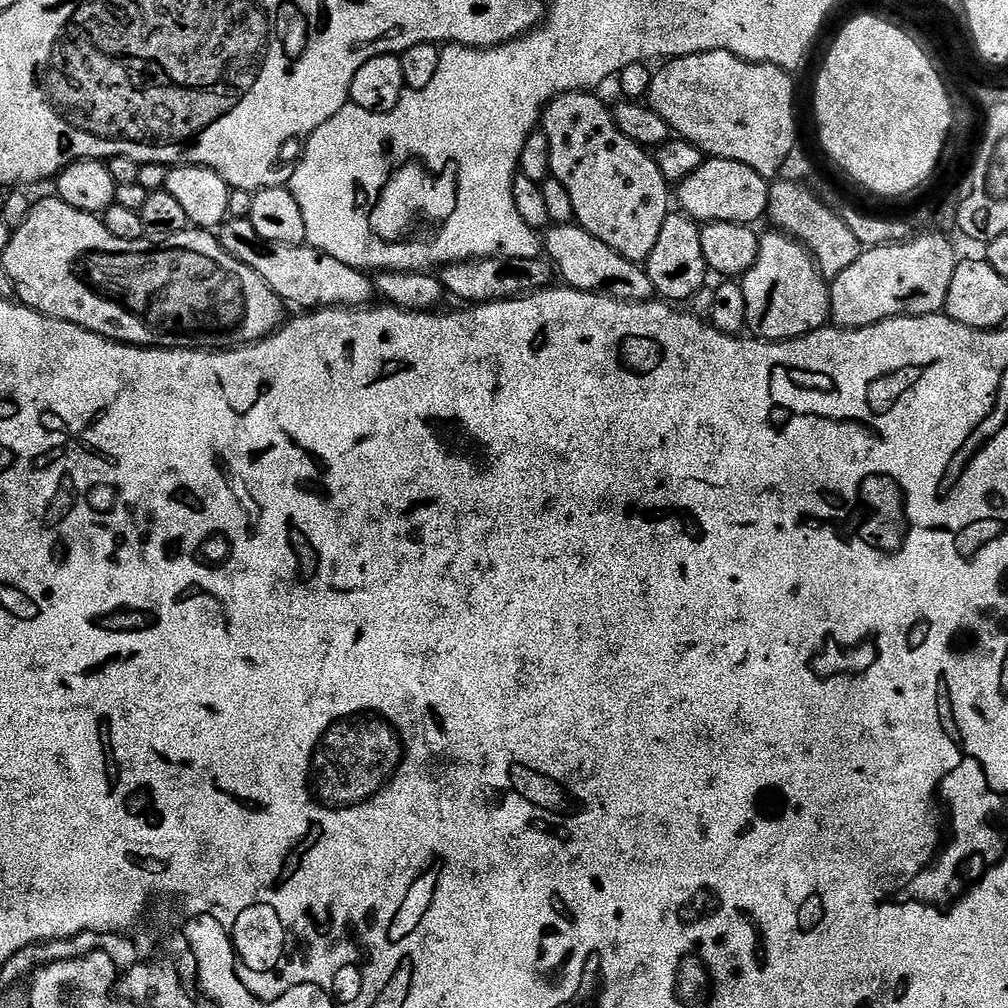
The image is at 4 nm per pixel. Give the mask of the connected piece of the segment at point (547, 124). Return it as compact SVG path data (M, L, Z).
M591 91L567 92L554 97L542 113L542 131L550 142L551 179L566 186L570 202L574 202L575 223L594 234L594 238L606 242L606 246L622 254L622 258L647 261L650 250L654 250L654 245L658 242L662 222L666 222L670 214L670 185L656 165L653 153L626 138L626 134L618 130L610 108Z

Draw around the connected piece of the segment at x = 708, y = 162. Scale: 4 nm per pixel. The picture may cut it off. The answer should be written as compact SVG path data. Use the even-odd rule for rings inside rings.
M708 158L679 183L674 196L680 199L679 207L684 215L697 222L734 222L752 226L757 223L755 220L759 216L763 217L767 213L769 187L767 179L742 162Z

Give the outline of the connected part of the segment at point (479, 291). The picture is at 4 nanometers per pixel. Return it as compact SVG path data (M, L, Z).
M485 257L441 267L438 279L450 295L464 300L465 305L489 304L495 300L518 298L541 291L550 283L551 265L545 259L505 260L504 257Z

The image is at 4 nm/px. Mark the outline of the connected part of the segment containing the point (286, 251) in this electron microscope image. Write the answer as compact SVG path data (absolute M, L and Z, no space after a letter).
M229 218L218 229L220 245L238 262L250 266L278 294L285 305L297 304L300 310L319 310L322 308L362 308L374 300L374 280L361 269L346 266L338 258L319 252L311 246L286 246L270 244L254 230L247 218Z

